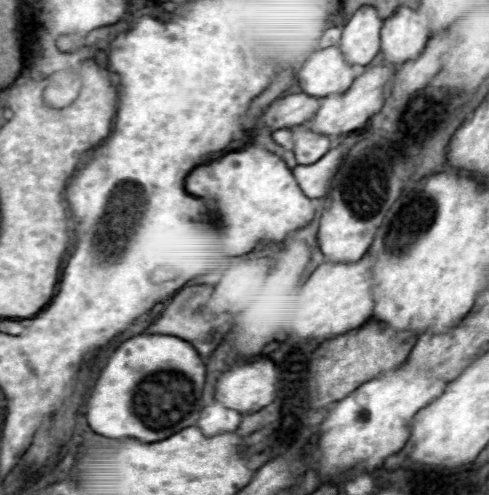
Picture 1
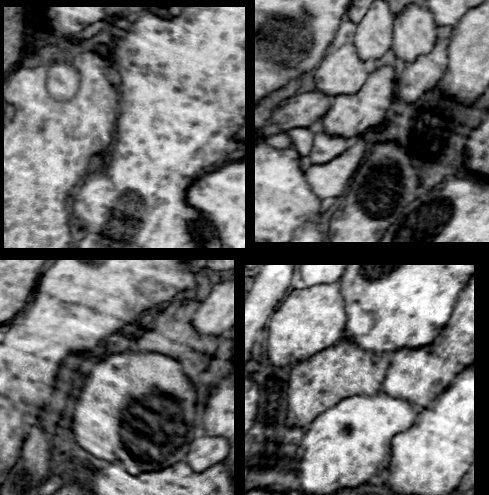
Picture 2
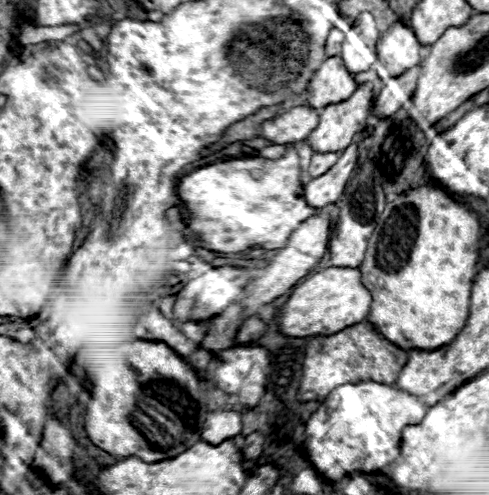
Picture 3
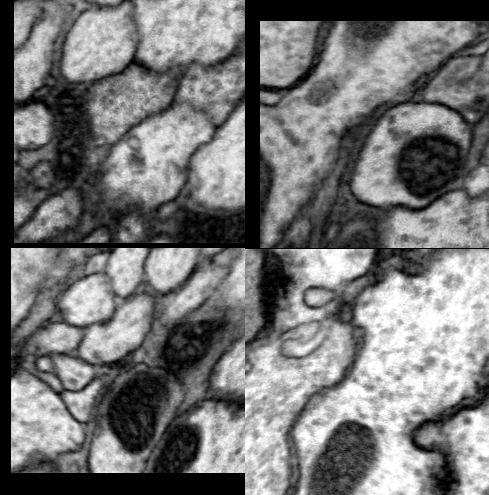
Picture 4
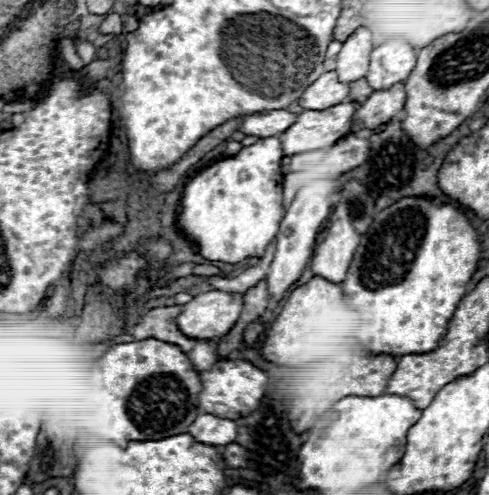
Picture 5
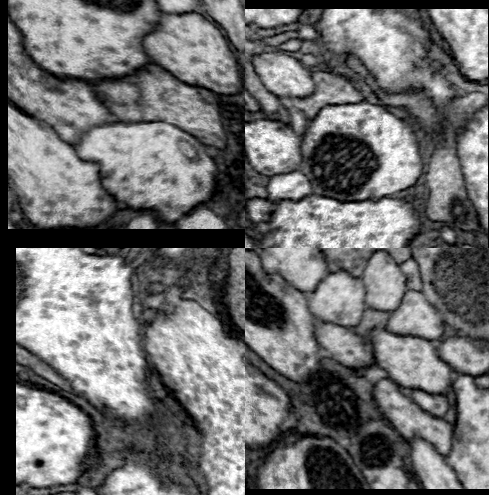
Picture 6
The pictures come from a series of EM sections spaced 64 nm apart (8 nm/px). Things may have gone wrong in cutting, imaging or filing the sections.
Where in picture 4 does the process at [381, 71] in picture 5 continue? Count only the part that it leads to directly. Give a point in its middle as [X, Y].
[171, 263]

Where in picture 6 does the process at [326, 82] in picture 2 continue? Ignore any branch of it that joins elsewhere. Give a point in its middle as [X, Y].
[413, 317]

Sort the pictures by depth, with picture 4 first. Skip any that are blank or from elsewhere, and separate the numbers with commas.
4, 1, 2, 3, 6, 5

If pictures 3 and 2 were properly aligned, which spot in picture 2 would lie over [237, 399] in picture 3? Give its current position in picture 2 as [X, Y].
[226, 426]

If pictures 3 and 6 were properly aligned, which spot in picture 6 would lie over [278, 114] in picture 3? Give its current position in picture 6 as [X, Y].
[474, 340]

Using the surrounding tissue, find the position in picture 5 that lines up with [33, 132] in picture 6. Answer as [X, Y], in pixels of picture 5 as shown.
[459, 392]

